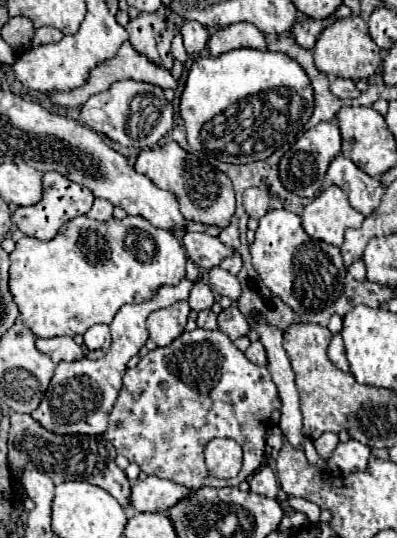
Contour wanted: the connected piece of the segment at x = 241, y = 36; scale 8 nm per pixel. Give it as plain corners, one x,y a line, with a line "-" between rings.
235,23
225,29
219,29
209,39
209,51
215,57
219,57
227,51
233,51
233,49
241,49
241,47
267,49
265,35
259,29
255,29
255,25
251,25
251,23

